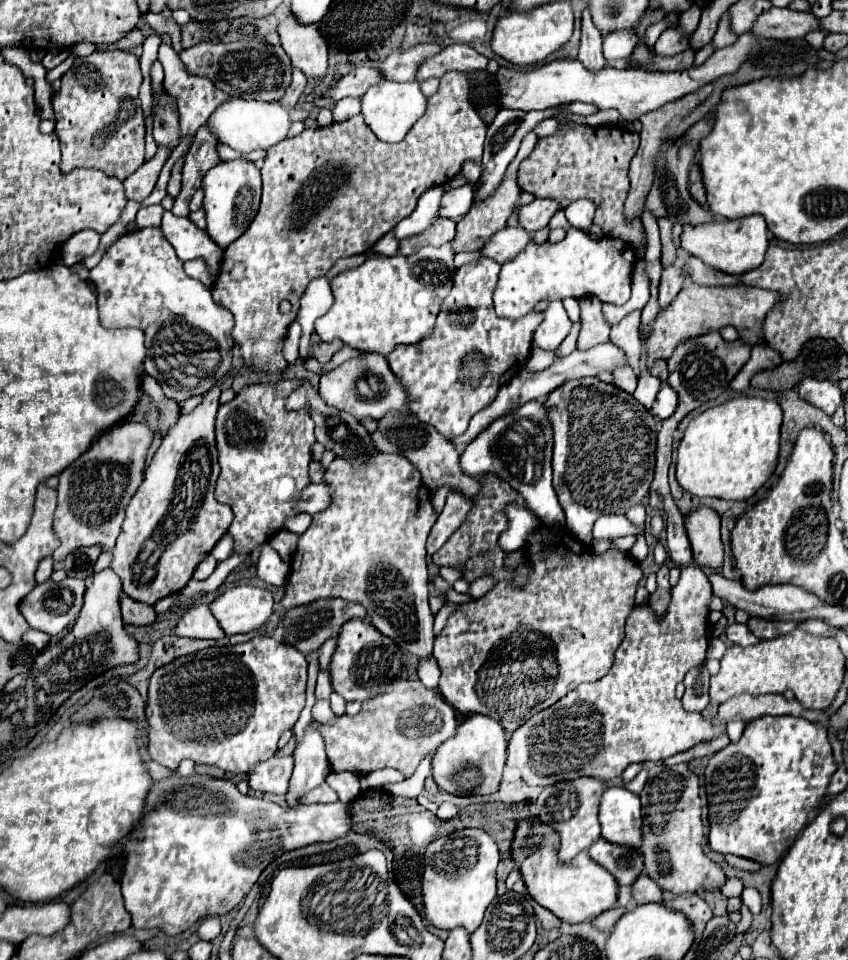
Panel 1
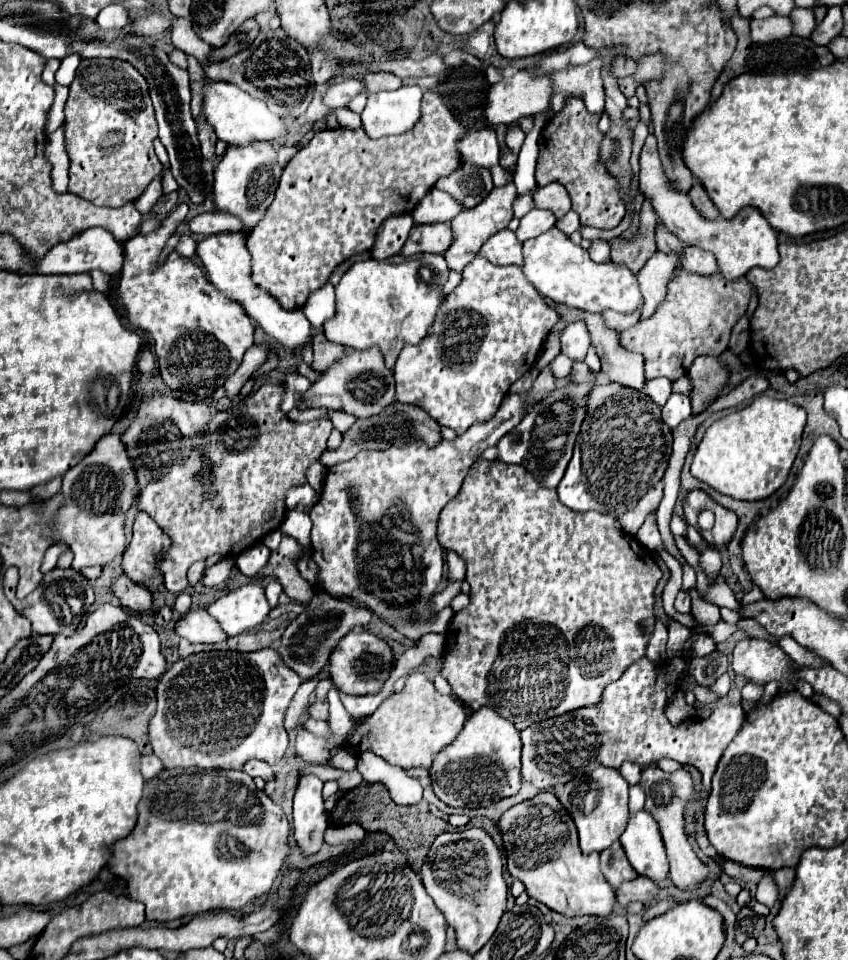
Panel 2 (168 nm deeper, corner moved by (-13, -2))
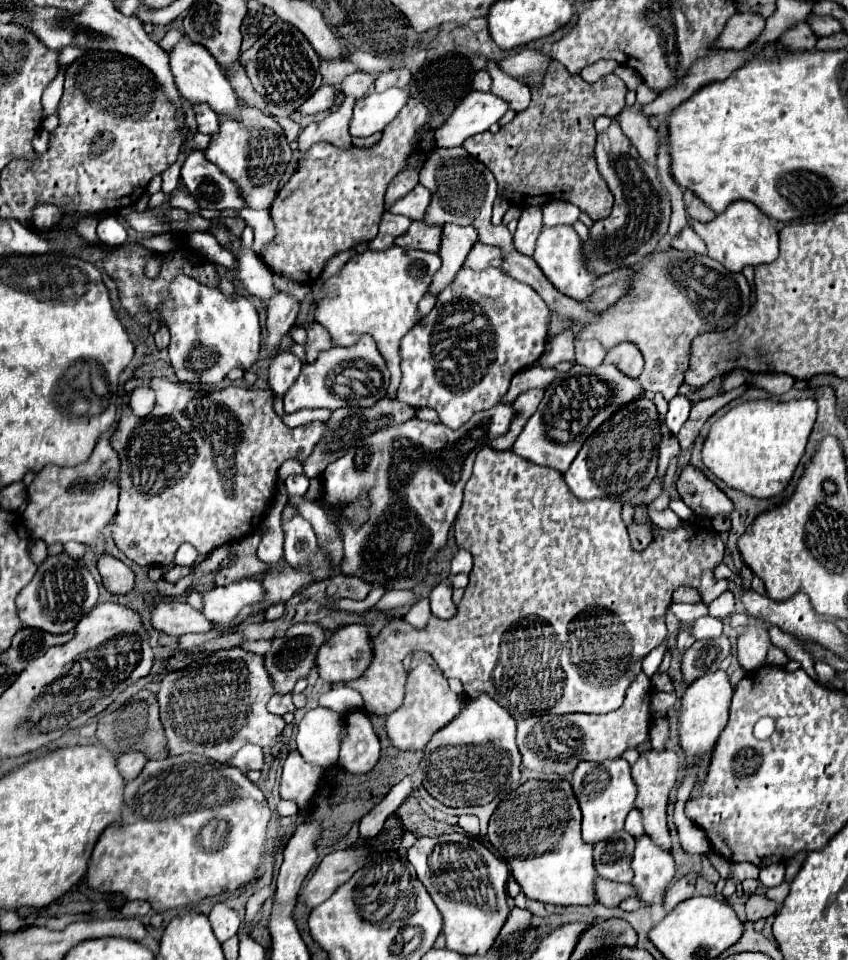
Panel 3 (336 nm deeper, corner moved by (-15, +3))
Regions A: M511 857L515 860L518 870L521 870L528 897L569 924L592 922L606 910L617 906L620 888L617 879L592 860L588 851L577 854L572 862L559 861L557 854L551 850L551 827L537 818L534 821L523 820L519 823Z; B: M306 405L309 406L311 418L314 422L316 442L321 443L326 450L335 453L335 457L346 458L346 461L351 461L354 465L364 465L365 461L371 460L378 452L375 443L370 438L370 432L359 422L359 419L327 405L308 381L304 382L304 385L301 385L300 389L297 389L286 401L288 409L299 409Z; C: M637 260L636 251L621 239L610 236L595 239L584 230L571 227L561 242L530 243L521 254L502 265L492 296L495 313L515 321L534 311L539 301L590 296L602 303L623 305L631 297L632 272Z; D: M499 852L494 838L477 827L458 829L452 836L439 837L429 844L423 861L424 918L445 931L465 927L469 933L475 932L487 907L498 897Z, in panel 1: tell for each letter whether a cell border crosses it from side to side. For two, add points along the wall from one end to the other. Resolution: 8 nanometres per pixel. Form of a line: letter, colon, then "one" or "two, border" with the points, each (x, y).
A: one
B: one
C: one
D: one

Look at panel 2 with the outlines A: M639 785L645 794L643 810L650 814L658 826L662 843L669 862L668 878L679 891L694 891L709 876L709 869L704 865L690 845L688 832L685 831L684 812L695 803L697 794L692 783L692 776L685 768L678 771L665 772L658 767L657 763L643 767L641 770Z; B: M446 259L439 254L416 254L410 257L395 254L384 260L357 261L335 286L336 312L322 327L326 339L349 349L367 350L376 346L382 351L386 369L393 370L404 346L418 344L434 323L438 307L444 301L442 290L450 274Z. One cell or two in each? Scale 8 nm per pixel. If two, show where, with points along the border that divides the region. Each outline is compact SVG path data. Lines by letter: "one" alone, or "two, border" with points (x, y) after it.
A: one
B: one

